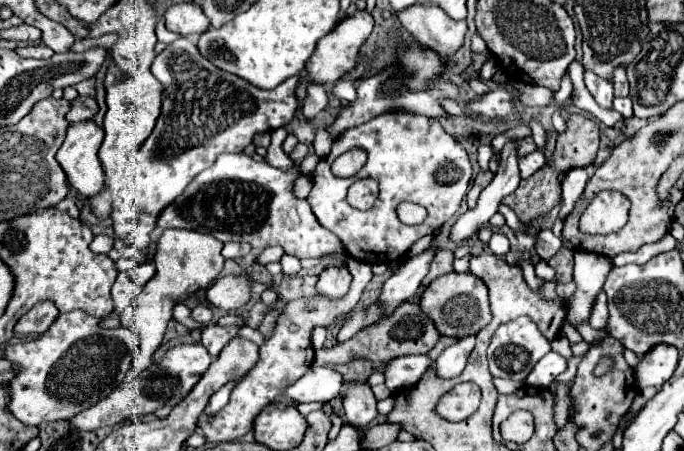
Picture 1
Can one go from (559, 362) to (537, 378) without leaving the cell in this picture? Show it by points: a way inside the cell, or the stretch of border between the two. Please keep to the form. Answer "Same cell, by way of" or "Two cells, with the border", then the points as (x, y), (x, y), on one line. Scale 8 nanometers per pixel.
Same cell, by way of (543, 373)

